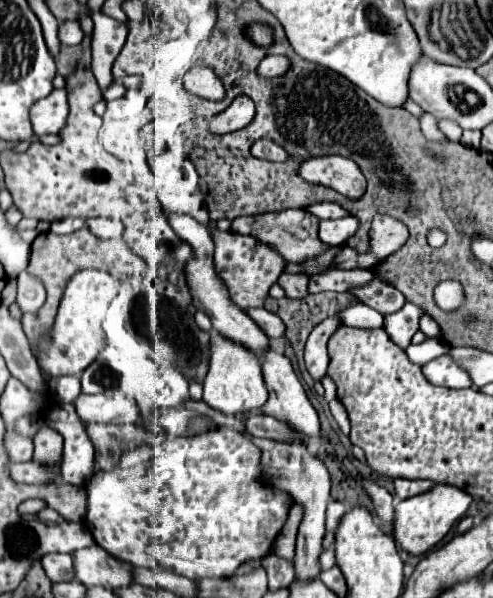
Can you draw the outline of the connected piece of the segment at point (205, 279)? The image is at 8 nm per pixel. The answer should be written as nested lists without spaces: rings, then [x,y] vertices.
[[[193,254],[191,260],[185,264],[185,274],[189,274],[189,292],[191,292],[193,306],[211,318],[213,328],[219,334],[223,334],[243,346],[249,346],[257,356],[261,356],[261,350],[265,350],[265,346],[269,346],[269,338],[261,328],[255,326],[255,322],[241,308],[233,306],[233,300],[229,298],[229,290],[225,290],[225,284],[221,282],[221,278],[217,278],[217,274],[213,274],[213,258],[197,258]]]

